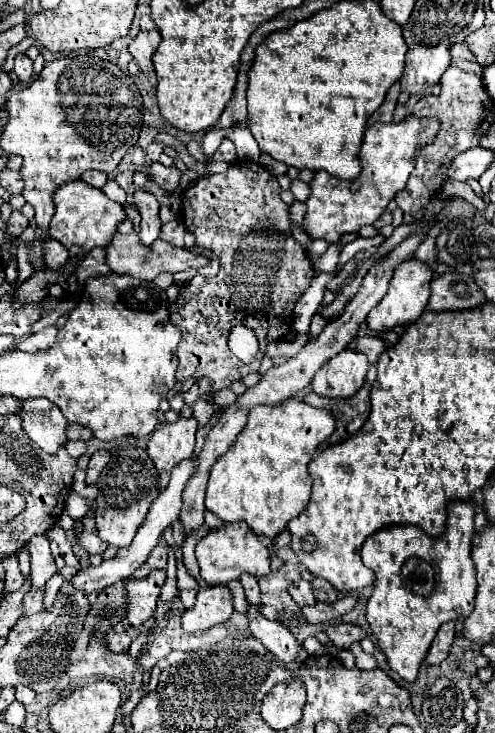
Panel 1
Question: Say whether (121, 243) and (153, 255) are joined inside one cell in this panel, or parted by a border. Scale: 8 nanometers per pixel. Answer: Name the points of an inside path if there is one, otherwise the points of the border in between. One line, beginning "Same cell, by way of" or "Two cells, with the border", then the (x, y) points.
Same cell, by way of (137, 251)

